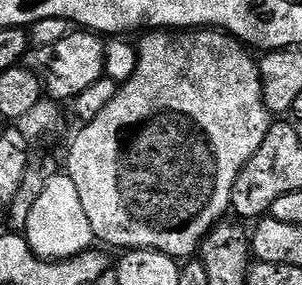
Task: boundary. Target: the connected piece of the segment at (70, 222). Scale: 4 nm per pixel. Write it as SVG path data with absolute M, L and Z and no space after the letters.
M59 173L46 182L44 193L40 193L28 217L24 234L35 255L42 259L71 259L95 246L92 225L88 225L84 205L80 205L80 193L76 193L76 185L72 185L69 175Z

